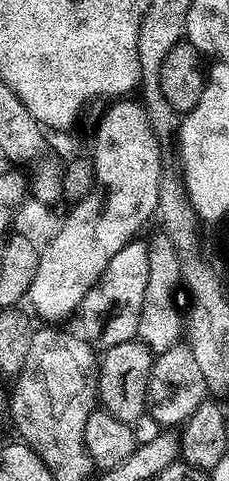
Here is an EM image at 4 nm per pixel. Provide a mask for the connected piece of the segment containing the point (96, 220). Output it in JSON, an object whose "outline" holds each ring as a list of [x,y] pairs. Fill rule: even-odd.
{"outline":[[[121,98],[116,102],[110,103],[109,109],[105,112],[105,117],[97,124],[97,137],[94,138],[93,152],[91,151],[91,159],[93,162],[93,169],[95,170],[95,178],[97,183],[93,186],[93,192],[87,194],[87,198],[83,198],[79,203],[72,205],[68,210],[69,213],[65,212],[63,216],[62,229],[59,234],[56,235],[54,240],[50,242],[45,248],[41,249],[41,257],[39,258],[39,270],[35,270],[35,282],[31,282],[29,287],[29,294],[27,297],[28,303],[33,303],[33,308],[42,316],[42,321],[45,322],[61,322],[64,316],[72,317],[76,313],[79,302],[83,302],[84,296],[87,294],[87,290],[91,290],[91,286],[95,286],[95,282],[99,282],[99,278],[103,274],[103,270],[107,270],[107,262],[111,262],[111,258],[115,258],[115,254],[119,254],[119,250],[123,250],[123,246],[127,246],[132,240],[138,239],[141,227],[144,226],[148,220],[154,219],[157,211],[157,203],[159,202],[159,182],[161,181],[161,147],[159,142],[155,138],[155,134],[151,130],[151,122],[149,121],[149,115],[145,109],[144,103],[140,99],[134,98]]]}

